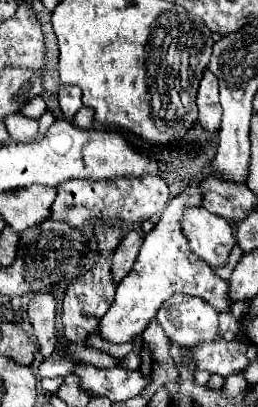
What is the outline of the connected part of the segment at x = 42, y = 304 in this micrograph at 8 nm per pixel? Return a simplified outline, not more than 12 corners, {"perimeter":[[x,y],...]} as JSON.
{"perimeter":[[30,295],[26,307],[44,357],[56,347],[56,299]]}

